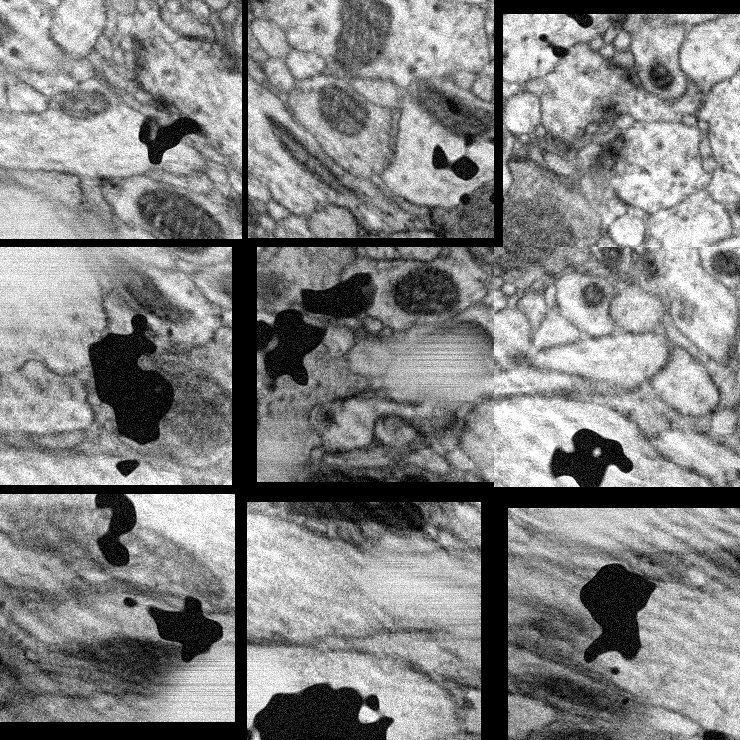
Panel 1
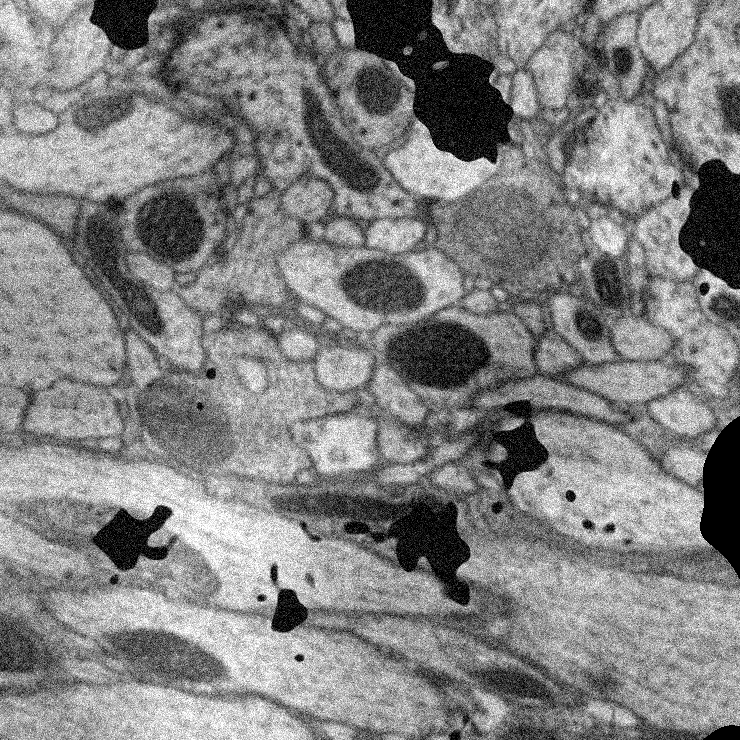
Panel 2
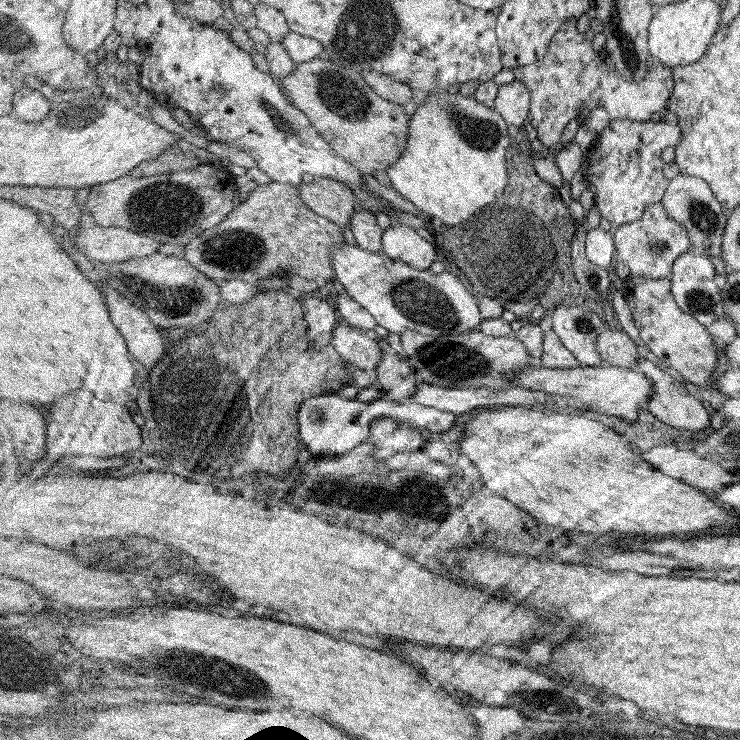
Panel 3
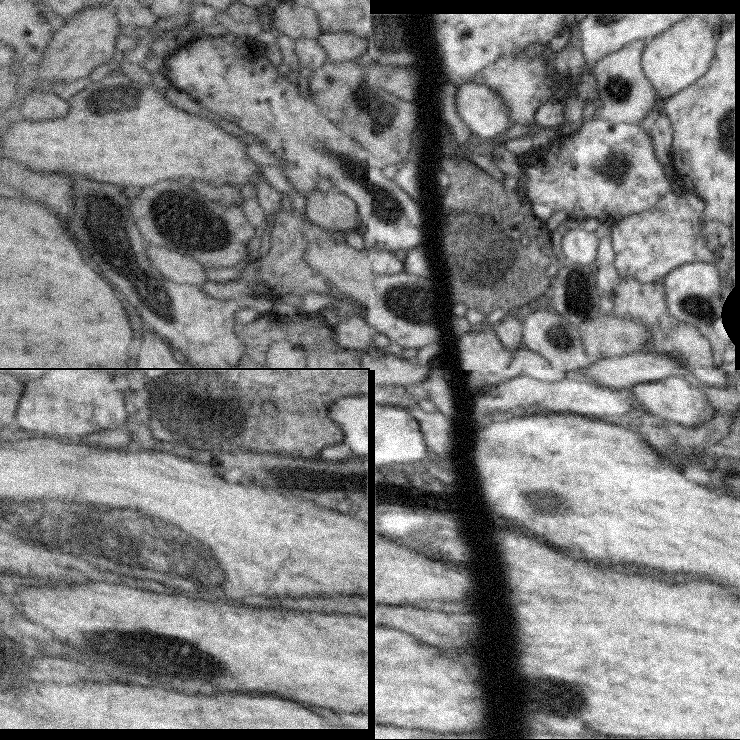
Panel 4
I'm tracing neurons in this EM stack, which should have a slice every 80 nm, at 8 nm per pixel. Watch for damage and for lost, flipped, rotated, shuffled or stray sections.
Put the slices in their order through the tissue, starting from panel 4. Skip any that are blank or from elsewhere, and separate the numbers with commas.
4, 2, 1, 3

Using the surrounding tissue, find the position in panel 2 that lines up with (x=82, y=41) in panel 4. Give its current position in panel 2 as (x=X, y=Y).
(x=69, y=56)

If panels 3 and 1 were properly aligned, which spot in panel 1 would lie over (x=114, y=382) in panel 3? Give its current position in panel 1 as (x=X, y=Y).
(x=78, y=360)

